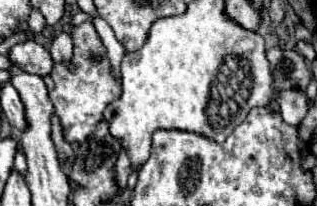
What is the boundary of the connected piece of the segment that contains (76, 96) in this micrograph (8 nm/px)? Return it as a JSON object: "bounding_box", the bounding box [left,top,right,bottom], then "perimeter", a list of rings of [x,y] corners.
{"bounding_box":[50,22,122,142],"perimeter":[[[84,22],[78,28],[74,28],[72,40],[74,40],[74,56],[72,56],[74,70],[70,72],[70,68],[64,62],[58,62],[54,66],[50,76],[56,86],[50,92],[50,100],[56,108],[56,114],[62,120],[64,138],[68,142],[84,142],[94,132],[96,124],[102,120],[106,106],[122,94],[122,86],[112,76],[106,48],[92,22]]]}

